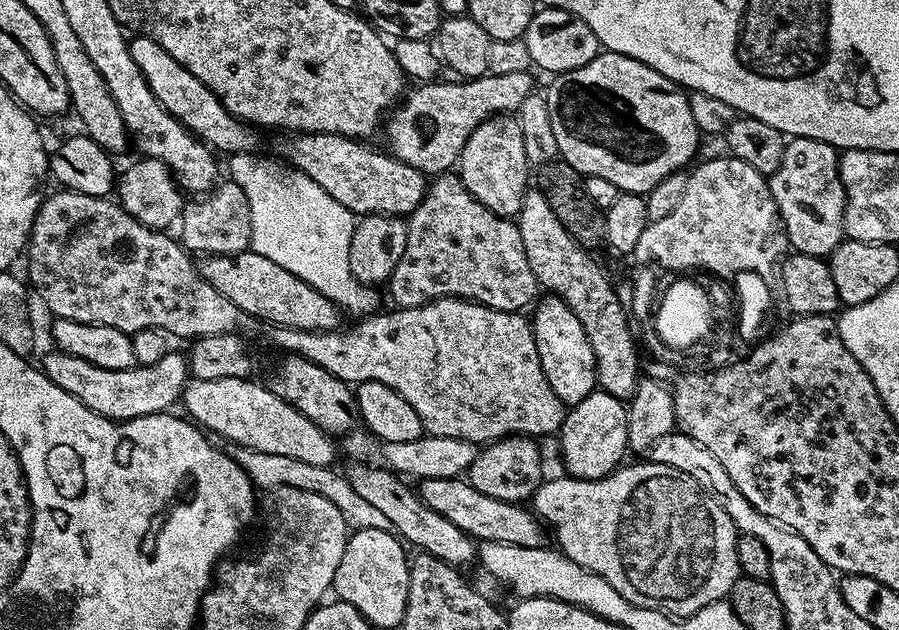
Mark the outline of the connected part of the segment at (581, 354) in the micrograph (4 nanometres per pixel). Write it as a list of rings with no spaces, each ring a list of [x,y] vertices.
[[[551,294],[541,295],[535,301],[535,308],[536,313],[531,313],[530,323],[538,346],[542,370],[546,374],[546,382],[550,382],[550,390],[554,390],[554,394],[558,394],[558,398],[562,398],[562,402],[566,406],[582,402],[582,398],[586,398],[586,394],[595,392],[598,388],[594,350],[590,350],[590,338],[586,338],[586,330],[582,330],[582,322],[578,322],[578,314],[574,314],[574,310],[570,310],[570,306],[566,306],[566,302],[562,298]]]

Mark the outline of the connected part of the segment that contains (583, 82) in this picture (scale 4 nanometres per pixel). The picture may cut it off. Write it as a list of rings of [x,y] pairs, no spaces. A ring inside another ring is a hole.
[[[601,51],[584,66],[556,75],[546,95],[550,123],[554,126],[554,138],[558,141],[559,159],[574,166],[581,177],[606,178],[606,182],[614,182],[621,193],[647,194],[667,176],[687,169],[697,159],[696,151],[700,148],[702,133],[698,126],[694,126],[689,93],[670,78],[658,74],[658,70],[634,58]]]

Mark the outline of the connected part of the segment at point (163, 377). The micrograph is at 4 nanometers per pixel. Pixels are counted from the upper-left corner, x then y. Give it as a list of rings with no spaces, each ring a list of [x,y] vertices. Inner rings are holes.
[[[51,350],[44,356],[42,371],[54,382],[54,386],[62,386],[66,394],[78,398],[90,410],[108,420],[117,422],[142,418],[146,414],[154,414],[171,409],[172,404],[183,395],[188,381],[190,369],[183,353],[170,350],[158,362],[148,367],[137,366],[126,370],[102,370],[102,366],[94,366],[94,362],[86,362],[86,358],[76,358],[74,354],[66,354],[59,350]]]

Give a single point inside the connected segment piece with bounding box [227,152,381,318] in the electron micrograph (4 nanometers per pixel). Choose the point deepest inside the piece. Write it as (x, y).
(295, 223)

